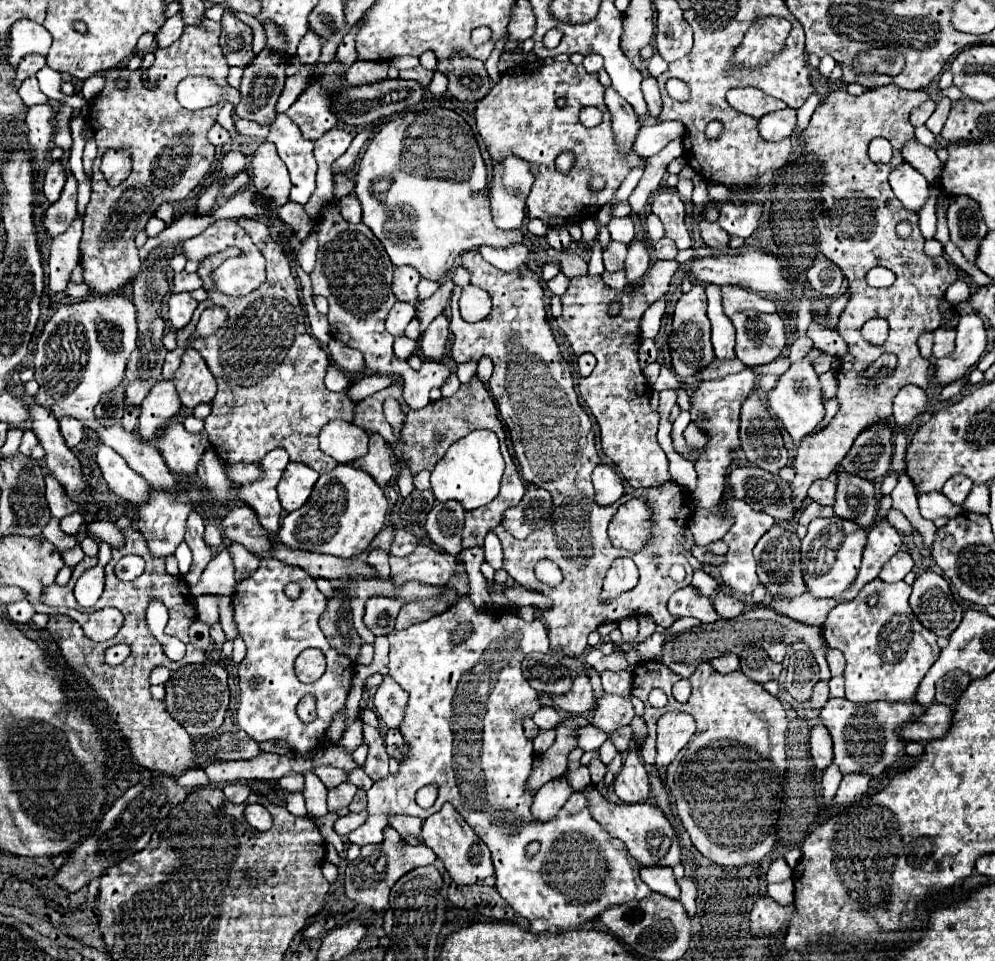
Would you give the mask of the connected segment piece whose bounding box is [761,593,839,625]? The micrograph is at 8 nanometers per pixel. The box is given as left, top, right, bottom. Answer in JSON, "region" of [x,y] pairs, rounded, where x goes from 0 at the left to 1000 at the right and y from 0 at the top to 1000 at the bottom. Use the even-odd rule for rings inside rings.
{"region":[[[809,617],[801,623],[779,623],[775,619],[769,619],[765,630],[777,632],[779,636],[793,640],[795,644],[801,644],[805,648],[825,650],[839,627],[843,627],[843,623],[821,623],[815,617]]]}

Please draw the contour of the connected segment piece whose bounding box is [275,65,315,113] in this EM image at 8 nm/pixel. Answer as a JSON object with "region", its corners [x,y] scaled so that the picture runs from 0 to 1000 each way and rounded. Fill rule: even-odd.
{"region":[[[305,68],[303,74],[298,74],[294,80],[288,80],[286,93],[284,93],[284,97],[282,97],[282,101],[280,101],[278,109],[276,109],[278,118],[286,118],[298,105],[298,101],[303,99],[305,91],[309,91],[311,80],[315,76],[317,76],[317,68]]]}

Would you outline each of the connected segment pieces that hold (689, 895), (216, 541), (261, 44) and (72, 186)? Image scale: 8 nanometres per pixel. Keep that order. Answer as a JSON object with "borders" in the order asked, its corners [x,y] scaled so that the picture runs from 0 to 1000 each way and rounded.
{"borders":[[[[686,913],[686,915],[682,915],[680,919],[682,919],[682,923],[684,923],[684,933],[682,933],[682,938],[686,940],[690,952],[696,954],[696,952],[698,952],[698,946],[701,946],[701,940],[698,940],[698,929],[701,929],[698,919],[696,919],[692,913]]],[[[212,540],[212,542],[208,544],[206,557],[204,557],[204,561],[208,563],[208,567],[210,567],[210,569],[216,569],[216,571],[222,569],[222,565],[224,565],[224,553],[222,553],[220,542],[222,542],[222,540]]],[[[226,3],[222,5],[225,6],[226,11],[236,15],[243,23],[254,30],[254,54],[256,57],[259,57],[266,50],[268,44],[263,26],[254,17],[243,12],[236,12]]],[[[67,184],[63,201],[59,209],[55,209],[43,226],[43,234],[51,247],[65,242],[77,226],[77,188],[75,184]]]]}

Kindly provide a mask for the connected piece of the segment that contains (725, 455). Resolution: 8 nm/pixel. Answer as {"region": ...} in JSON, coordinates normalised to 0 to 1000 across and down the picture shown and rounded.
{"region":[[[745,386],[739,390],[731,390],[719,396],[707,396],[694,411],[694,436],[713,448],[715,457],[698,482],[698,490],[703,494],[701,509],[694,513],[696,530],[719,530],[727,519],[729,511],[729,493],[736,481],[736,469],[743,465],[743,428],[747,417],[759,405],[759,390],[755,386]]]}

